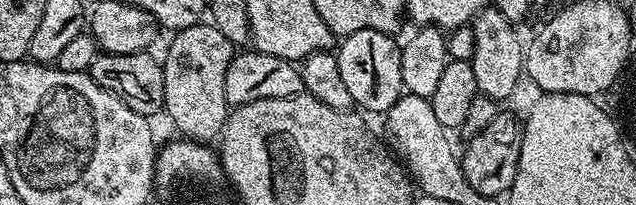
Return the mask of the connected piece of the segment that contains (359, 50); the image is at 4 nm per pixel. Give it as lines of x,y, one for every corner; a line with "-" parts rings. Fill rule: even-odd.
375,30
352,32
341,39
336,50
340,77
352,95
355,107
363,111
387,112
404,94
401,80
401,49
399,43
394,41
391,35

